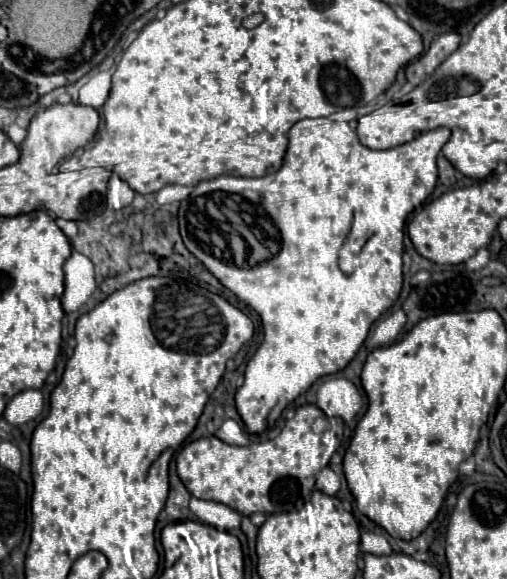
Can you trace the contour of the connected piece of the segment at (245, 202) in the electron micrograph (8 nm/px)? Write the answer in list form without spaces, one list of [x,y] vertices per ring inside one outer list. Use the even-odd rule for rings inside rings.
[[[342,108],[338,112],[331,114],[330,116],[325,118],[306,118],[304,120],[300,120],[300,122],[296,122],[292,128],[290,128],[290,144],[288,144],[288,150],[286,150],[286,156],[284,156],[284,164],[282,164],[282,168],[278,170],[278,172],[274,172],[274,174],[268,174],[268,176],[264,176],[264,178],[240,178],[240,176],[218,176],[218,178],[212,178],[212,180],[204,180],[204,182],[200,182],[198,186],[194,186],[194,190],[192,190],[192,194],[186,198],[186,200],[182,200],[180,202],[180,214],[178,214],[178,220],[180,220],[180,234],[182,234],[182,240],[184,240],[184,244],[186,244],[186,248],[230,290],[230,292],[234,292],[242,302],[246,302],[250,308],[254,308],[258,314],[260,314],[260,318],[262,318],[262,324],[264,324],[264,342],[262,342],[262,346],[258,348],[258,352],[252,356],[252,360],[248,362],[248,366],[246,366],[246,374],[244,374],[244,386],[236,392],[236,408],[238,408],[238,414],[242,416],[242,420],[244,420],[244,424],[246,424],[246,430],[250,432],[250,434],[260,434],[260,432],[264,432],[268,426],[272,426],[278,418],[280,418],[280,414],[282,414],[282,410],[292,402],[292,400],[296,400],[300,394],[304,394],[318,378],[322,378],[322,376],[328,376],[328,374],[336,374],[336,372],[340,372],[340,370],[344,370],[348,364],[350,364],[350,360],[356,356],[356,352],[360,350],[360,346],[364,344],[364,340],[366,340],[366,336],[368,336],[368,332],[370,332],[370,327],[378,320],[379,317],[382,316],[387,310],[389,310],[394,302],[396,302],[396,298],[398,298],[402,283],[403,283],[403,259],[402,255],[404,252],[404,236],[405,236],[405,224],[412,212],[432,194],[432,190],[434,190],[434,186],[436,186],[436,180],[438,180],[438,168],[436,168],[436,156],[438,156],[438,152],[442,150],[442,146],[448,142],[448,138],[450,138],[450,130],[448,128],[436,128],[436,130],[430,130],[430,132],[426,132],[426,134],[420,134],[418,138],[414,138],[412,142],[406,142],[406,144],[402,144],[402,146],[396,146],[396,148],[388,148],[388,150],[372,150],[372,148],[366,148],[366,146],[362,146],[360,144],[360,140],[358,140],[358,136],[356,134],[356,119],[358,118],[358,113],[356,108]],[[220,212],[236,212],[240,218],[242,218],[242,222],[246,224],[246,228],[248,230],[244,230],[246,234],[242,234],[244,236],[244,240],[246,240],[246,258],[244,258],[244,264],[242,266],[238,266],[238,264],[234,264],[234,260],[232,258],[228,258],[230,256],[230,252],[228,250],[224,250],[224,248],[218,248],[220,244],[214,244],[212,242],[212,238],[210,238],[210,234],[206,234],[206,214],[208,214],[208,218],[210,220],[220,220]],[[352,258],[354,258],[354,272],[348,276],[348,268],[352,266],[350,262],[352,262]]]

